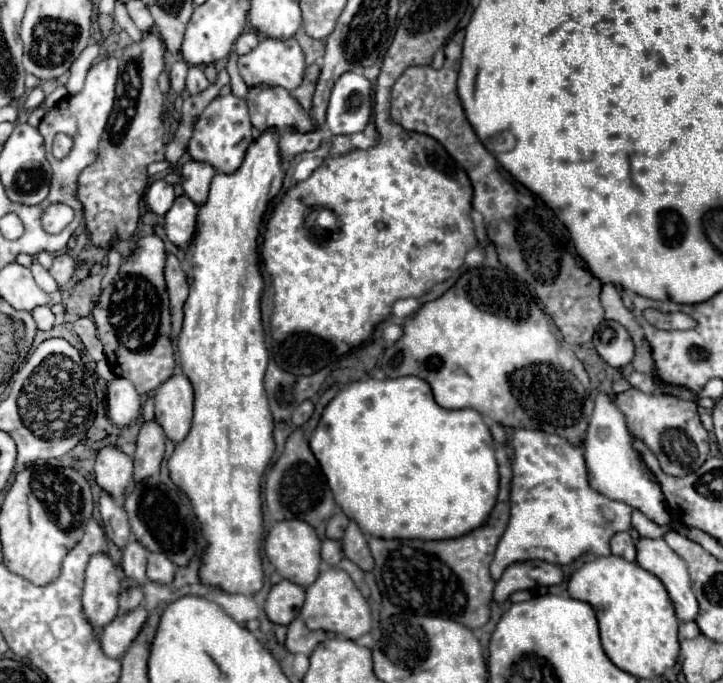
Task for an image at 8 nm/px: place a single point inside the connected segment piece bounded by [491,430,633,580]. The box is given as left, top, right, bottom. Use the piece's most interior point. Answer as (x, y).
(556, 516)

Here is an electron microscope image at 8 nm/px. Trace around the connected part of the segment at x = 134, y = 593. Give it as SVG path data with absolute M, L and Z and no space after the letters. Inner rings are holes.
M137 586L127 588L121 596L119 596L119 612L131 612L135 608L139 608L143 604L143 592Z

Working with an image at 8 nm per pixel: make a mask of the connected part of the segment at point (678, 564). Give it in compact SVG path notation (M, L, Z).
M639 538L637 540L637 564L655 574L667 588L677 618L681 622L697 620L699 616L699 602L691 588L691 576L687 570L687 564L665 544L663 538L649 540Z

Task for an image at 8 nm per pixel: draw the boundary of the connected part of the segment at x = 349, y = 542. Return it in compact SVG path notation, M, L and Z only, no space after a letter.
M353 520L349 522L347 534L343 536L343 548L345 548L345 556L353 560L361 570L373 570L373 556L369 552L367 538Z

